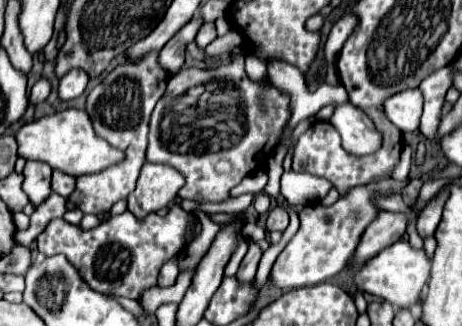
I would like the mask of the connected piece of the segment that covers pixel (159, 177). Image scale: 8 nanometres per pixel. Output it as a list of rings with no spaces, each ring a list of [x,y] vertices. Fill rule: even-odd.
[[[146,163],[140,171],[136,189],[128,195],[128,209],[136,217],[146,217],[152,211],[170,207],[180,187],[184,185],[184,175],[172,165]]]

